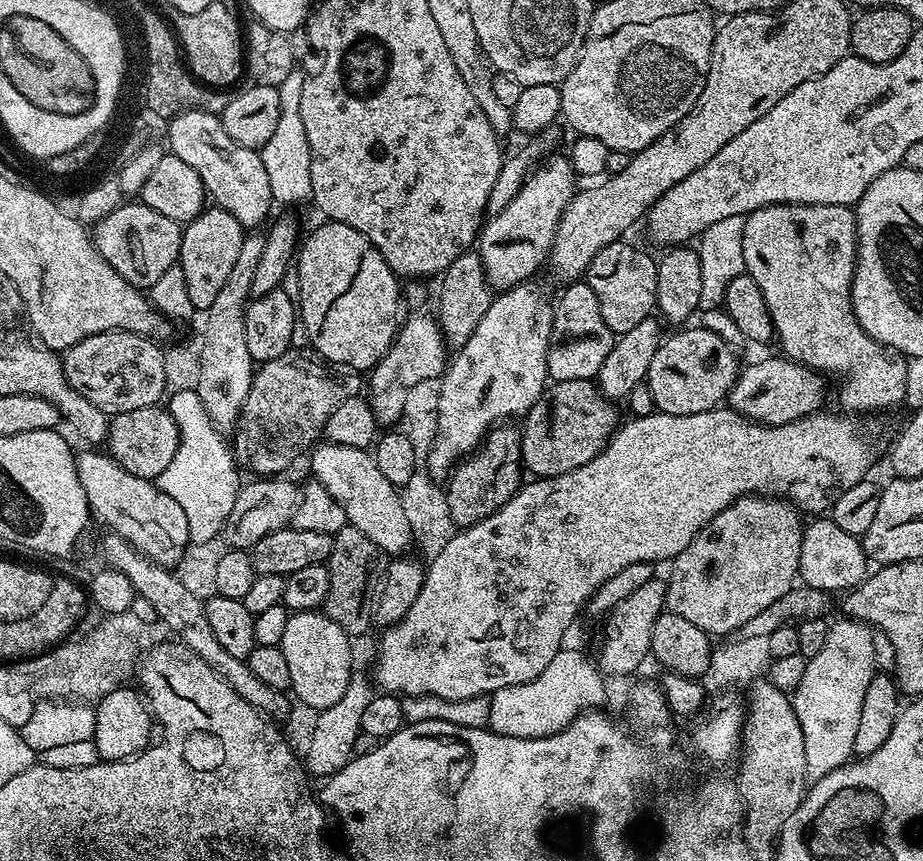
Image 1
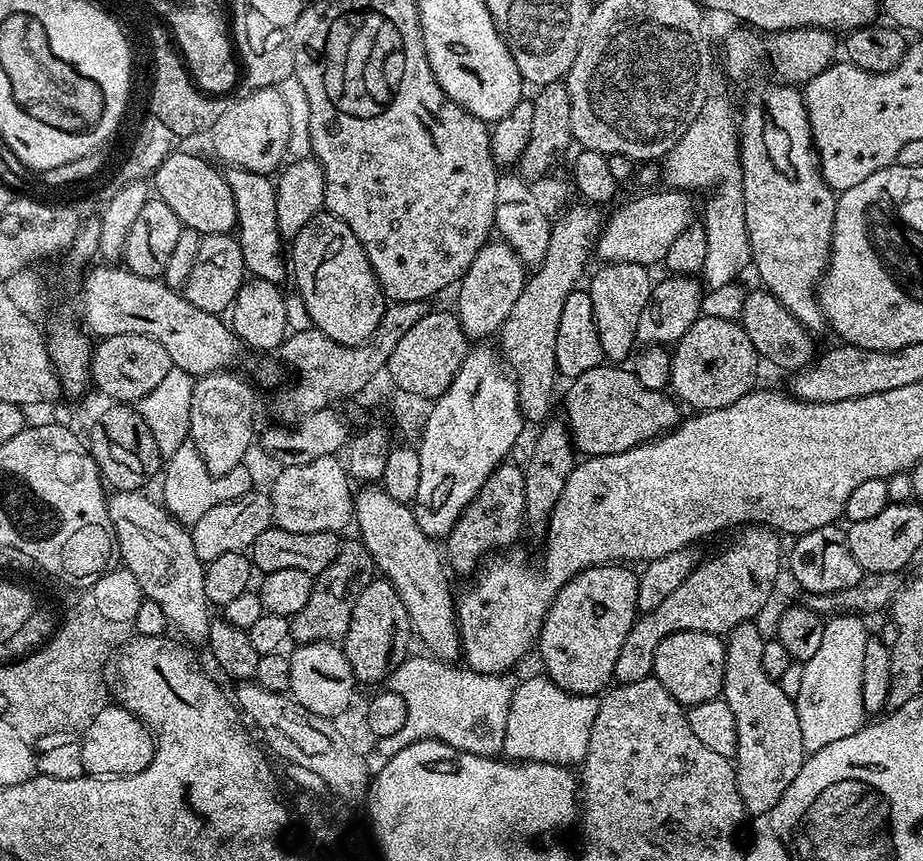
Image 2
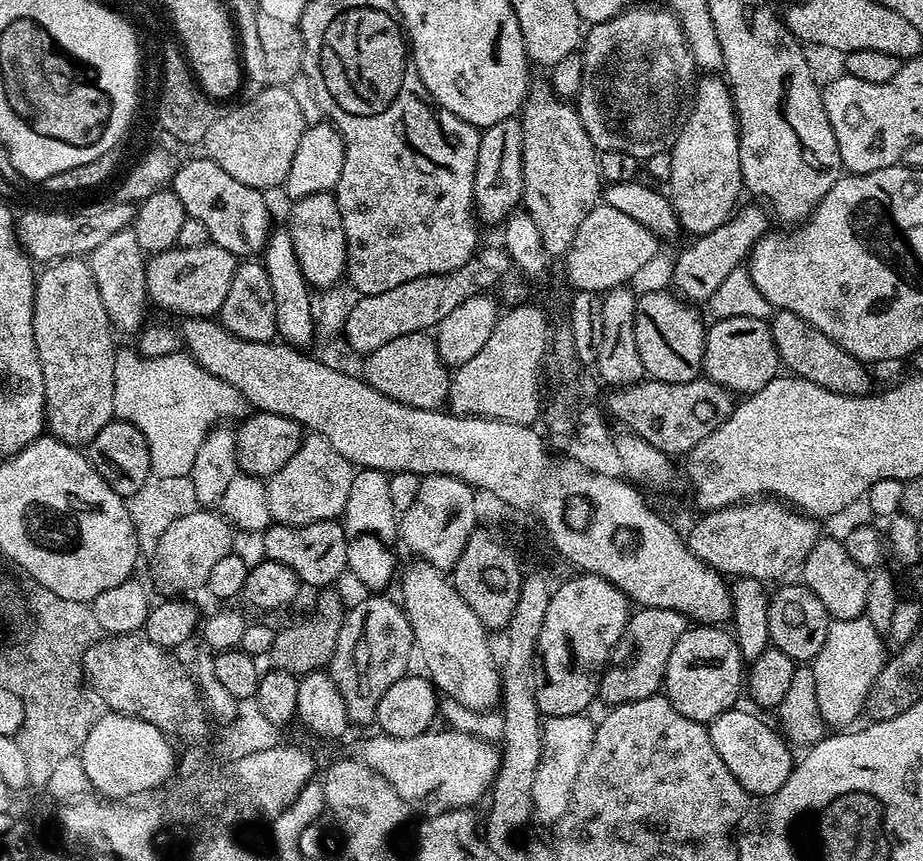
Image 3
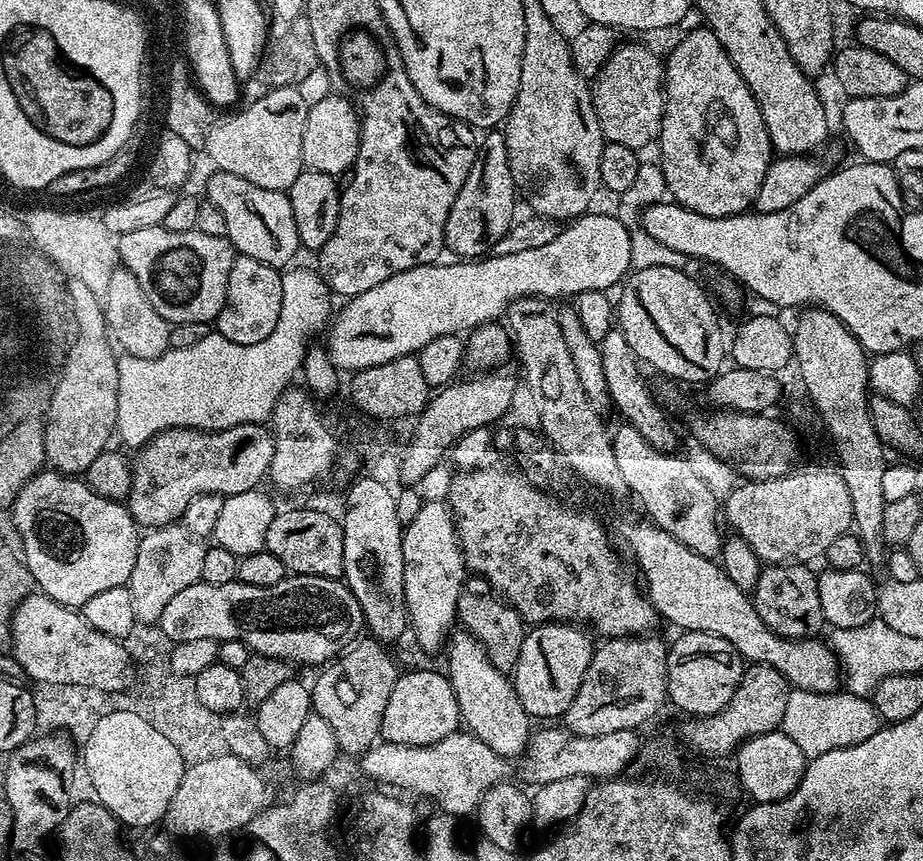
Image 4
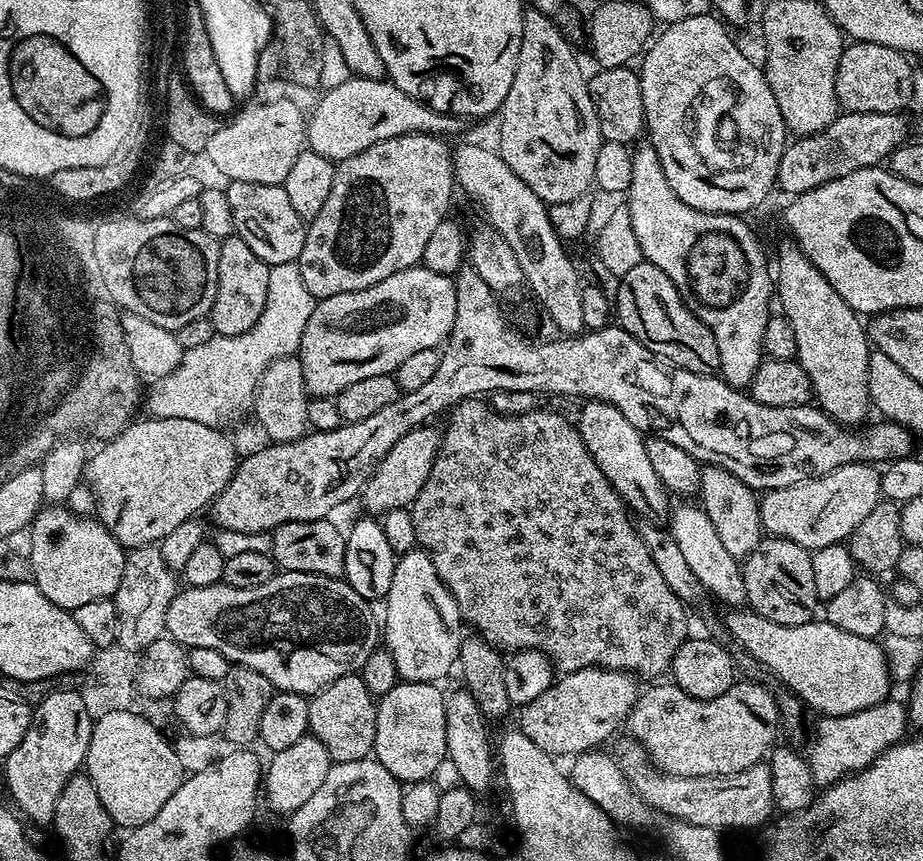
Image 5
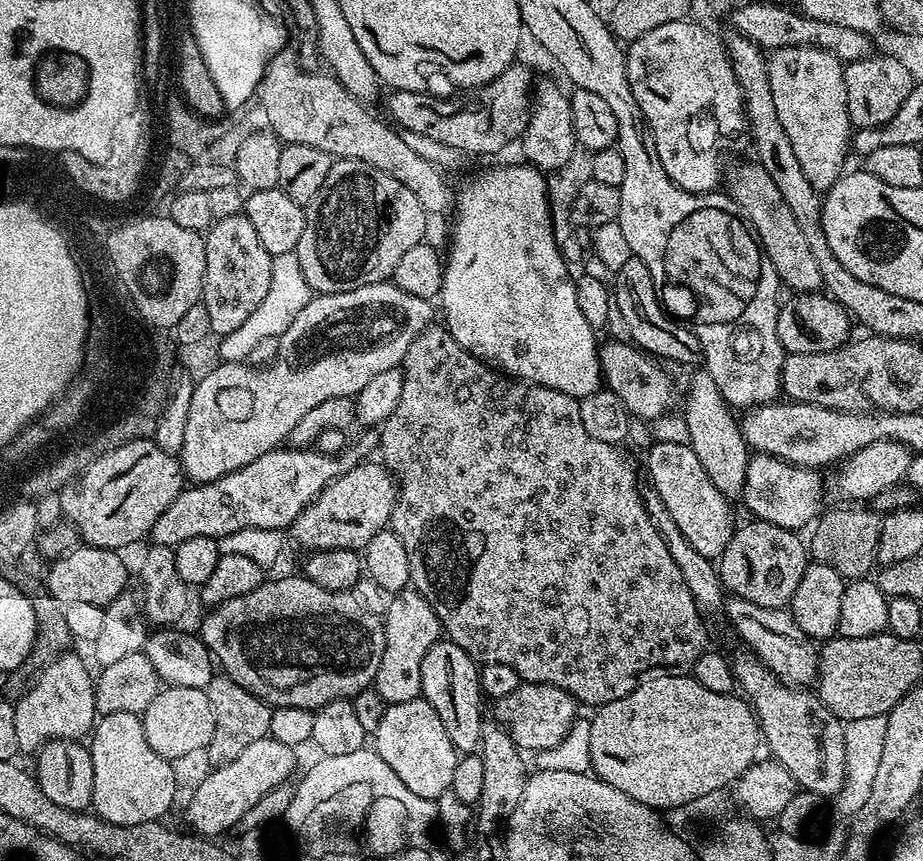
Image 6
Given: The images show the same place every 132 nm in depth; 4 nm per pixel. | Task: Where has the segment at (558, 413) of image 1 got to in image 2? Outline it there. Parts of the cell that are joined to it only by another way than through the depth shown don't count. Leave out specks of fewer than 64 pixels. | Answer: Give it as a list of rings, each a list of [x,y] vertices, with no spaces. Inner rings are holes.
[[[601,366],[594,370],[586,370],[586,374],[575,377],[571,381],[568,393],[564,396],[564,415],[572,442],[585,457],[609,456],[610,454],[622,454],[626,450],[636,448],[639,444],[647,444],[649,440],[655,440],[657,436],[663,436],[671,432],[682,419],[681,405],[667,391],[655,392],[642,382],[624,366]]]

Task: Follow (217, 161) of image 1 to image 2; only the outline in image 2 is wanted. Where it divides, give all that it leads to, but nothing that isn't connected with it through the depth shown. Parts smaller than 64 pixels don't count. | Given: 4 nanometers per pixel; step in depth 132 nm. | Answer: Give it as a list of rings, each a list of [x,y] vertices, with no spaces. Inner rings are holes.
[[[229,167],[226,175],[230,194],[234,194],[236,211],[234,235],[240,241],[245,269],[255,279],[280,284],[283,276],[286,276],[286,240],[278,230],[276,185],[267,175],[252,173],[242,168]]]

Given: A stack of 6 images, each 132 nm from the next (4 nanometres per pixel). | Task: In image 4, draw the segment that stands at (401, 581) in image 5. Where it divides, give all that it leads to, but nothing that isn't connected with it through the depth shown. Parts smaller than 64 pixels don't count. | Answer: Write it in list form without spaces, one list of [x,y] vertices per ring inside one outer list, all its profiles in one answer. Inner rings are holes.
[[[429,499],[418,510],[414,522],[403,525],[403,530],[404,604],[408,607],[410,632],[426,651],[436,652],[439,648],[441,651],[457,623],[458,594],[466,579],[464,551],[460,549],[456,522],[443,499]]]

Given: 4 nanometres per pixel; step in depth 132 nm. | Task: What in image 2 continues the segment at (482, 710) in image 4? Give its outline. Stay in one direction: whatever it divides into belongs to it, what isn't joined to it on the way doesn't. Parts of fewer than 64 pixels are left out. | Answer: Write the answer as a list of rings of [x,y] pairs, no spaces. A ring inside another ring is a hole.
[[[364,486],[354,496],[354,524],[360,527],[359,543],[366,546],[372,563],[381,568],[383,579],[398,590],[402,606],[406,606],[412,631],[437,660],[452,662],[460,651],[460,630],[456,622],[454,592],[448,585],[449,569],[437,541],[418,526],[415,511],[386,494],[383,486]]]

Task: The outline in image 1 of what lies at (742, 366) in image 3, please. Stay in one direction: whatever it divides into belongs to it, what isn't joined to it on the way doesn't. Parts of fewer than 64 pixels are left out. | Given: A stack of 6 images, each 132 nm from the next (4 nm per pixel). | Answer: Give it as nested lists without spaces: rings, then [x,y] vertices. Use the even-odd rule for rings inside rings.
[[[703,326],[688,327],[673,331],[676,332],[673,336],[665,335],[650,361],[646,383],[650,386],[650,394],[654,394],[658,412],[685,416],[721,407],[727,401],[742,367],[741,361],[736,361],[737,349],[714,330]]]

